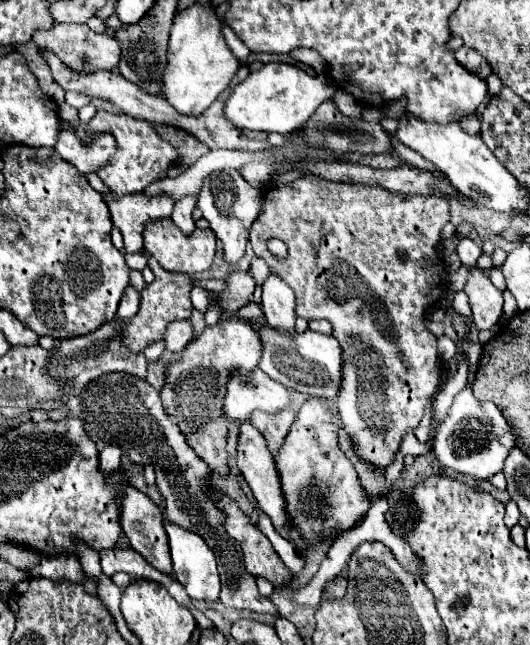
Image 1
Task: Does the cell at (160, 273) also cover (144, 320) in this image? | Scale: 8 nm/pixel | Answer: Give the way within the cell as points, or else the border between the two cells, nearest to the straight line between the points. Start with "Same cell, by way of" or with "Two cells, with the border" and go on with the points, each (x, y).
Same cell, by way of (165, 280), (145, 304)

